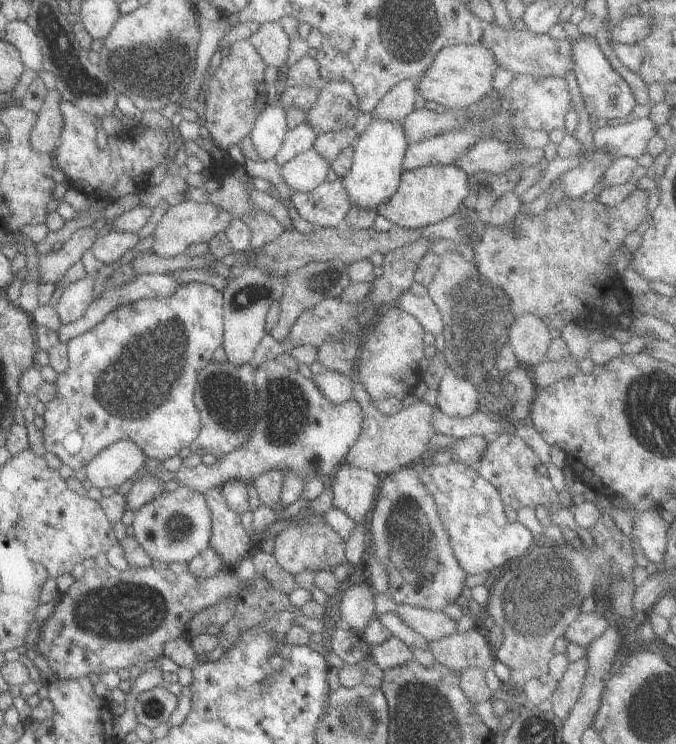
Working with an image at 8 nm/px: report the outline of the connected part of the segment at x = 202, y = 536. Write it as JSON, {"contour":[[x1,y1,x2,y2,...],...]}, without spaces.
{"contour":[[178,487,176,490,164,490,155,496,151,502,143,504,141,508,133,511,133,521,131,522,133,529,132,537,141,545,145,554,153,560,166,562,169,565,171,562,189,562,196,554,209,547,209,537,211,534,210,514,207,504,202,494,191,488]]}

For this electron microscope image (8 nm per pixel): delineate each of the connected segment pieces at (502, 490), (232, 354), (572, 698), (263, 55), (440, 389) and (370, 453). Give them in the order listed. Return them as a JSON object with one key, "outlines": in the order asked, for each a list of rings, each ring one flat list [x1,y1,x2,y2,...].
{"outlines":[[[503,432,491,438,481,458,472,466,473,470,495,487,502,505,518,511,520,508,545,506,558,509,558,492,546,473,546,465,512,432]],[[246,266,235,278,229,278,225,288,220,290,222,304,222,345,227,360,235,366,252,363,255,346,267,331,264,328,264,318,269,306,278,302,283,290,283,278,265,274,257,268]],[[584,657,570,662,557,681,555,690,548,698,551,703,550,711,561,721,564,720,570,708,575,704,585,674,587,674,587,662,585,662]],[[277,21,260,24,259,28,249,36,248,41,265,66,275,66,279,70,284,67,289,42,287,34]],[[448,366,437,385,436,407,450,417,471,416,478,410,479,398,476,386,459,378]],[[353,380,351,384,353,385,352,398,361,407,362,421,359,436,345,454,343,462,382,477,398,468,413,465,428,454,428,442,435,433,431,428,433,407,419,400,407,408,398,410,395,414,386,415,371,404,372,400,360,382]]]}

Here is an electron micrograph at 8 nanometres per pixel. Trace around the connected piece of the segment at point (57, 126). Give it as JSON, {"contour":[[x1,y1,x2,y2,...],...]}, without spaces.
{"contour":[[57,89,48,90,44,101,36,112,36,119,28,137,29,146,35,152,49,154,58,145,62,129,61,101,61,94,57,92]]}

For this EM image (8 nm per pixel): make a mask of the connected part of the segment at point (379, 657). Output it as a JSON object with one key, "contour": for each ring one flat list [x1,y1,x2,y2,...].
{"contour":[[389,637,387,640,366,648,367,658,375,663,382,671,396,666,403,666,413,659,411,650,397,637]]}

